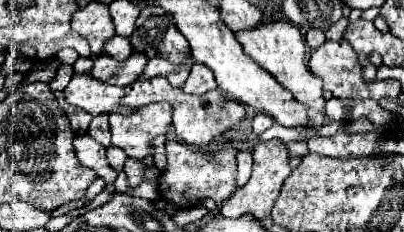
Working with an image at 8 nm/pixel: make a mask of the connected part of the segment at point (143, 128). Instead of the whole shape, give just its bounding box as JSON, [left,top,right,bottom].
[109,103,171,159]

